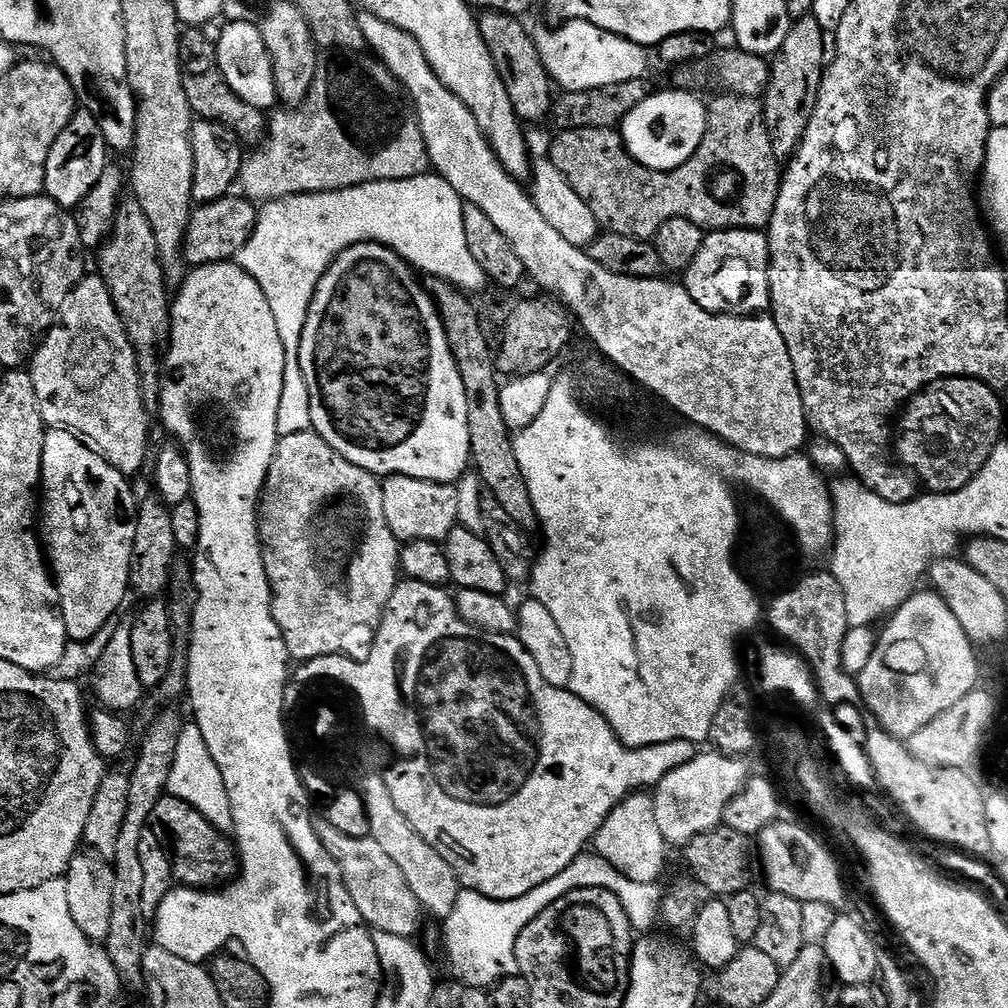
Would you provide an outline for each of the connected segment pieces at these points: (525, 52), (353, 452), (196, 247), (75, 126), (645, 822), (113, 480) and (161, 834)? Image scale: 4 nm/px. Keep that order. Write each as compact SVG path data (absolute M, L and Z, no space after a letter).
M491 10L485 11L479 17L480 33L486 42L486 46L490 50L490 54L494 58L494 62L500 71L502 82L506 82L506 94L510 94L510 102L514 106L516 115L520 117L521 121L528 122L528 120L540 120L543 116L547 117L551 113L554 103L554 81L548 75L546 66L540 57L540 51L536 49L536 41L533 33L528 33L524 29L524 20L515 16L508 16L505 12L494 12Z
M355 244L333 260L326 274L318 282L314 298L310 302L310 310L306 314L306 326L302 330L302 346L300 361L302 362L302 378L306 378L306 390L310 390L310 418L312 431L316 432L342 458L354 462L354 466L362 466L362 470L377 478L405 476L429 480L435 484L456 484L469 471L472 462L470 450L470 406L466 402L466 386L462 386L462 374L458 370L458 362L452 353L450 342L446 338L444 319L436 308L427 287L420 284L421 277L412 265L385 244Z
M229 194L221 200L199 205L188 223L182 259L185 265L201 268L203 264L223 264L239 257L242 246L256 229L258 208L243 194Z
M77 110L70 118L66 130L58 134L58 142L54 142L50 158L46 158L44 192L54 202L58 202L58 206L69 210L79 209L110 166L108 155L110 149L106 138L102 138L102 130L98 130L98 122L90 113Z
M635 792L628 796L607 816L606 822L596 832L593 847L619 873L634 882L657 883L666 864L668 845L662 838L655 817L653 795L646 792Z
M48 428L42 450L42 519L38 532L46 549L46 559L60 591L60 609L69 641L94 638L111 616L121 610L124 595L130 592L131 554L134 550L138 505L129 477L108 463L95 448L67 428Z
M165 794L154 806L150 830L170 857L172 878L177 885L186 888L211 889L211 884L224 886L237 875L238 849L225 833L202 818L194 806L182 802L182 798Z

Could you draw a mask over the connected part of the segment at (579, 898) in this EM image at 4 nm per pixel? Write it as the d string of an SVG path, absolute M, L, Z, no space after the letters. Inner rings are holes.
M601 888L574 890L538 914L539 920L556 920L554 932L564 942L560 966L570 984L588 996L596 996L596 1000L602 1000L604 996L614 1000L614 988L618 992L618 982L630 982L632 952L620 952L618 938L610 924L610 920L625 920L627 917L619 898L610 894L610 890Z

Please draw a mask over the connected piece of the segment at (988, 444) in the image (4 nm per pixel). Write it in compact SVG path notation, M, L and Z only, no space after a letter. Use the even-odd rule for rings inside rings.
M949 376L947 380L928 384L908 401L899 417L900 437L894 440L894 452L899 463L923 487L925 484L929 493L962 490L962 486L969 484L982 470L982 466L986 466L990 454L1002 442L1003 436L1000 435L1004 432L1004 404L996 396L999 396L997 389L980 380L969 380L966 376Z

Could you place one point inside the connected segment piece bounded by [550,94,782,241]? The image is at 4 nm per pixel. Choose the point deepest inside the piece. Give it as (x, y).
(731, 181)

